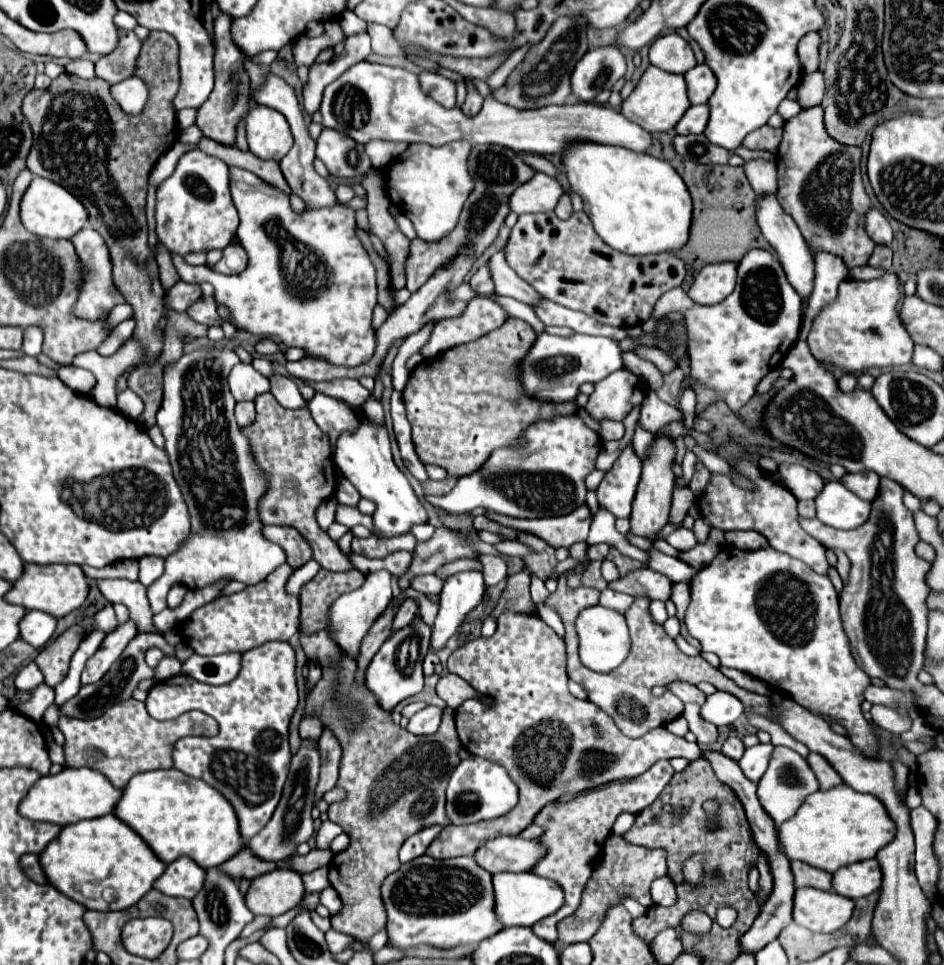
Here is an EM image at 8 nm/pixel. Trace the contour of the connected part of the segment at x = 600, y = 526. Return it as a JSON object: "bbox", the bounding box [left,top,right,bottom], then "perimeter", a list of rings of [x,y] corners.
{"bbox":[587,508,649,564],"perimeter":[[[599,508],[593,524],[591,524],[591,532],[587,538],[587,544],[599,544],[599,542],[607,542],[613,544],[622,554],[629,556],[632,559],[638,560],[643,564],[647,564],[649,556],[646,551],[631,545],[627,538],[623,538],[617,530],[615,530],[615,516],[603,512],[603,508]]]}

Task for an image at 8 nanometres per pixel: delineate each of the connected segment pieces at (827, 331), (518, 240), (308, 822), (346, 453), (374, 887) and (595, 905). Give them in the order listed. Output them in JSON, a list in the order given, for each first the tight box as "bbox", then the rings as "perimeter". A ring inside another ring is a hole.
[{"bbox":[807,272,913,372],"perimeter":[[[891,272],[869,282],[843,280],[839,284],[837,298],[823,306],[813,320],[807,336],[811,354],[821,362],[843,368],[845,372],[863,372],[867,368],[911,364],[913,340],[911,336],[907,336],[907,330],[897,316],[895,308],[899,298],[899,280]]]},{"bbox":[505,212,685,328],"perimeter":[[[553,212],[521,214],[511,230],[509,242],[505,246],[505,256],[511,268],[523,280],[527,280],[541,296],[547,296],[549,300],[565,308],[581,310],[603,324],[623,326],[623,328],[643,324],[645,320],[649,320],[659,296],[675,286],[681,286],[685,278],[685,264],[675,254],[665,252],[659,256],[627,256],[623,252],[613,250],[597,236],[585,212],[573,212],[569,220],[559,220]]]},{"bbox":[247,742,319,862],"perimeter":[[[303,742],[299,752],[291,760],[289,778],[285,782],[283,796],[281,796],[281,802],[279,802],[273,818],[247,844],[247,848],[253,852],[253,856],[257,856],[259,860],[267,860],[267,862],[279,862],[283,858],[293,856],[301,842],[307,842],[309,838],[313,838],[315,826],[313,826],[313,818],[311,818],[311,808],[313,808],[311,796],[313,796],[317,780],[319,780],[319,752],[317,752],[317,746],[309,744],[309,742]]]},{"bbox":[333,408,427,538],"perimeter":[[[353,408],[353,410],[359,416],[357,418],[359,426],[351,432],[343,432],[337,438],[335,452],[333,452],[335,466],[341,468],[343,476],[351,480],[351,484],[359,490],[363,498],[369,498],[377,504],[377,510],[373,514],[373,524],[383,538],[393,534],[405,534],[411,530],[413,524],[425,524],[427,522],[425,508],[421,506],[419,498],[409,486],[405,474],[393,462],[387,428],[371,422],[363,412],[363,408]]]},{"bbox":[301,632,462,942],"perimeter":[[[327,632],[301,636],[301,646],[309,660],[317,660],[323,666],[323,678],[317,688],[311,690],[311,696],[307,696],[303,716],[321,718],[323,728],[329,728],[343,748],[337,784],[347,790],[347,800],[329,808],[329,820],[343,828],[351,838],[351,844],[347,850],[335,854],[329,864],[329,882],[343,902],[341,912],[331,918],[331,924],[335,930],[367,942],[387,922],[381,884],[387,874],[399,870],[401,844],[425,826],[449,824],[445,814],[445,788],[449,774],[461,762],[457,752],[462,744],[455,726],[455,713],[449,708],[445,708],[441,728],[431,736],[415,736],[401,726],[397,728],[391,720],[391,712],[383,710],[379,702],[369,696],[371,690],[365,688],[363,682],[357,684],[357,664],[329,640]],[[329,660],[335,662],[337,674],[343,680],[343,694],[347,694],[345,684],[349,684],[353,690],[351,696],[355,696],[355,700],[367,710],[369,720],[361,732],[349,732],[341,724],[341,710],[333,702],[331,682],[335,674],[329,668]],[[327,700],[331,700],[331,704]]]},{"bbox":[559,836,665,944],"perimeter":[[[611,836],[603,848],[603,862],[599,868],[595,868],[591,880],[587,882],[583,890],[583,900],[577,912],[565,920],[559,922],[559,942],[563,944],[577,944],[577,942],[589,942],[589,938],[599,930],[601,922],[605,920],[605,914],[609,908],[619,906],[621,898],[627,894],[627,890],[639,890],[639,904],[651,906],[649,886],[655,878],[665,876],[665,860],[661,850],[649,850],[639,848],[635,844],[625,842],[621,836]]]}]

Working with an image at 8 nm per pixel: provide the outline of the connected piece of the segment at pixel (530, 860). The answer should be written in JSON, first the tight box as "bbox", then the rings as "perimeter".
{"bbox":[475,836,547,874],"perimeter":[[[499,836],[497,840],[489,840],[475,852],[475,860],[481,868],[485,868],[491,874],[497,872],[529,872],[543,856],[547,850],[539,844],[539,840],[525,840],[521,836]]]}

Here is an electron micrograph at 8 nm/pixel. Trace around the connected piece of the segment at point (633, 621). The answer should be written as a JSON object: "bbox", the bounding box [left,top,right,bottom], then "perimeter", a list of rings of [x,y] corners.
{"bbox":[547,576,713,738],"perimeter":[[[563,576],[559,578],[559,588],[557,588],[557,592],[551,594],[551,598],[547,598],[547,604],[557,608],[557,612],[563,618],[563,624],[565,624],[564,641],[567,652],[568,677],[575,680],[577,684],[581,684],[583,690],[587,692],[587,698],[591,702],[595,702],[603,712],[607,712],[615,720],[619,730],[629,738],[639,738],[639,736],[647,734],[649,730],[665,726],[665,724],[673,722],[675,718],[679,718],[683,714],[683,702],[677,696],[673,696],[671,692],[655,696],[655,694],[651,694],[651,690],[655,686],[665,686],[671,680],[689,680],[693,684],[699,684],[703,680],[703,676],[699,676],[699,672],[703,668],[713,668],[713,666],[703,656],[683,654],[677,648],[675,640],[665,634],[663,626],[653,622],[653,618],[649,614],[651,600],[637,596],[637,598],[633,598],[631,608],[627,610],[627,626],[631,628],[631,652],[625,658],[625,662],[605,674],[585,668],[577,654],[579,636],[575,632],[575,616],[583,608],[597,605],[600,592],[587,587],[571,590],[571,588],[567,588],[565,580],[567,578],[563,578]]]}

